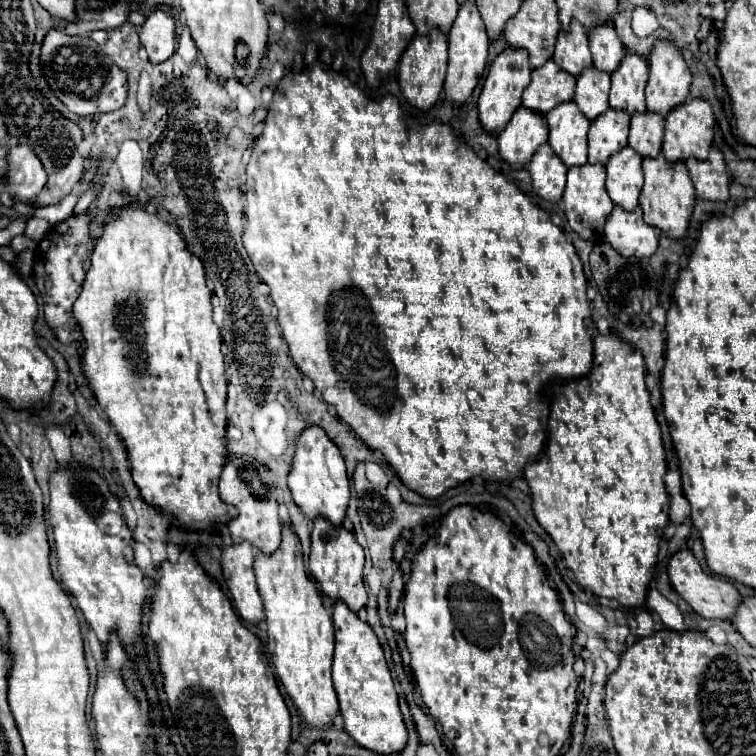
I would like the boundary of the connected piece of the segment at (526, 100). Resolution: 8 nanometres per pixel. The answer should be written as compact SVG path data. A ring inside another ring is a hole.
M550 58L540 68L532 70L532 82L524 90L522 104L530 110L546 114L560 102L568 102L574 96L576 78L566 70L560 70Z

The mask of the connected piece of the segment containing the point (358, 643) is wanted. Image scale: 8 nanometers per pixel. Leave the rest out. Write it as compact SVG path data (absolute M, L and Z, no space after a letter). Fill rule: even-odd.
M336 600L332 604L332 618L336 628L332 680L338 694L340 716L344 718L346 732L356 740L356 744L370 748L378 754L400 752L406 746L408 734L402 714L398 710L398 694L390 678L384 650L374 630L368 622L362 622L358 614L352 612L342 600Z

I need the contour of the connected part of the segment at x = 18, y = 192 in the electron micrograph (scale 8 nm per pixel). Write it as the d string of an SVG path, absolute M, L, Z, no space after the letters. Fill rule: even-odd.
M14 146L8 152L8 172L6 186L12 190L16 200L28 202L38 196L46 184L44 166L28 146Z

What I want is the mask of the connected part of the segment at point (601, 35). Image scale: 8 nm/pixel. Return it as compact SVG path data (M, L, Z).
M608 24L592 26L588 30L588 38L590 38L594 66L610 74L610 70L614 70L620 64L620 58L626 54L626 48L618 38L614 26Z

